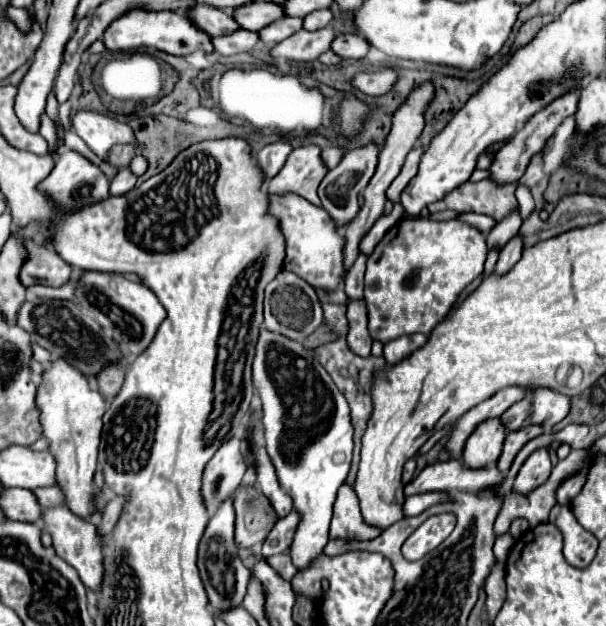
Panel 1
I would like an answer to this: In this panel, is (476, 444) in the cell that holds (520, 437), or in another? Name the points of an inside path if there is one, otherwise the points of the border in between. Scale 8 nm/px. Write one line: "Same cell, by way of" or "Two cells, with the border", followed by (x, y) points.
Two cells, with the border (497, 464), (498, 458), (500, 458), (500, 456), (502, 455), (504, 440), (506, 439), (507, 433)

